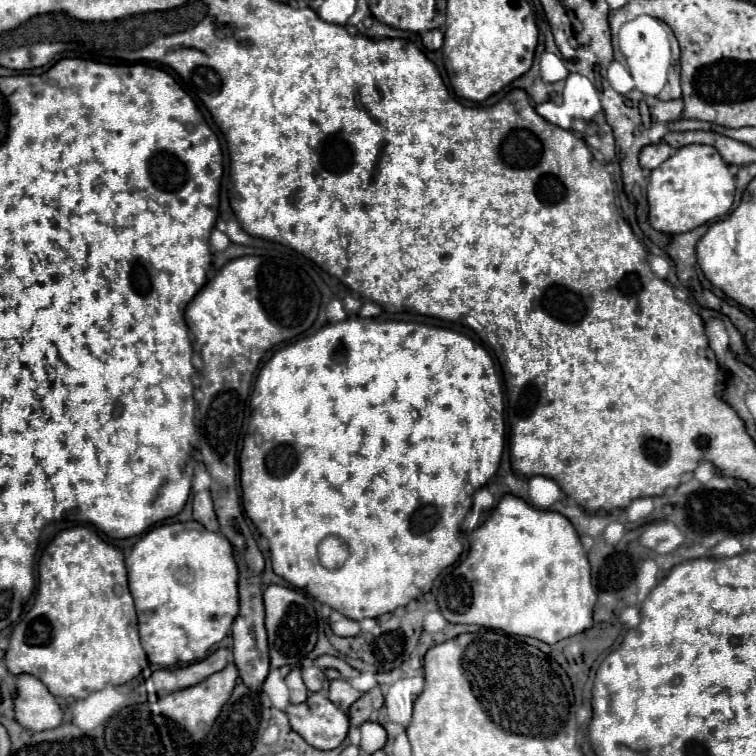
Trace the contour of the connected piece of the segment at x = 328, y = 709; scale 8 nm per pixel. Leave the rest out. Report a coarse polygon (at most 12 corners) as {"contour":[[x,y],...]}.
{"contour":[[324,693],[288,705],[290,727],[316,749],[338,747],[348,717]]}

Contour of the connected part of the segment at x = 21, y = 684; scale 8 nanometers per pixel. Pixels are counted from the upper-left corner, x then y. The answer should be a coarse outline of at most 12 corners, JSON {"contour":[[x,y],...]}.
{"contour":[[30,673],[16,677],[14,719],[32,731],[58,727],[58,699]]}

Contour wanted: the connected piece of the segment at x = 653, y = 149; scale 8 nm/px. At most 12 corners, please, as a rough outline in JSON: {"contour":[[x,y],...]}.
{"contour":[[668,143],[646,145],[640,151],[640,165],[656,169],[670,155]]}

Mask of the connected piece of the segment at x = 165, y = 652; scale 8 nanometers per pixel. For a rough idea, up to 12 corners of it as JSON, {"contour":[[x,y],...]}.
{"contour":[[196,521],[126,557],[150,663],[206,657],[238,615],[232,545]]}

